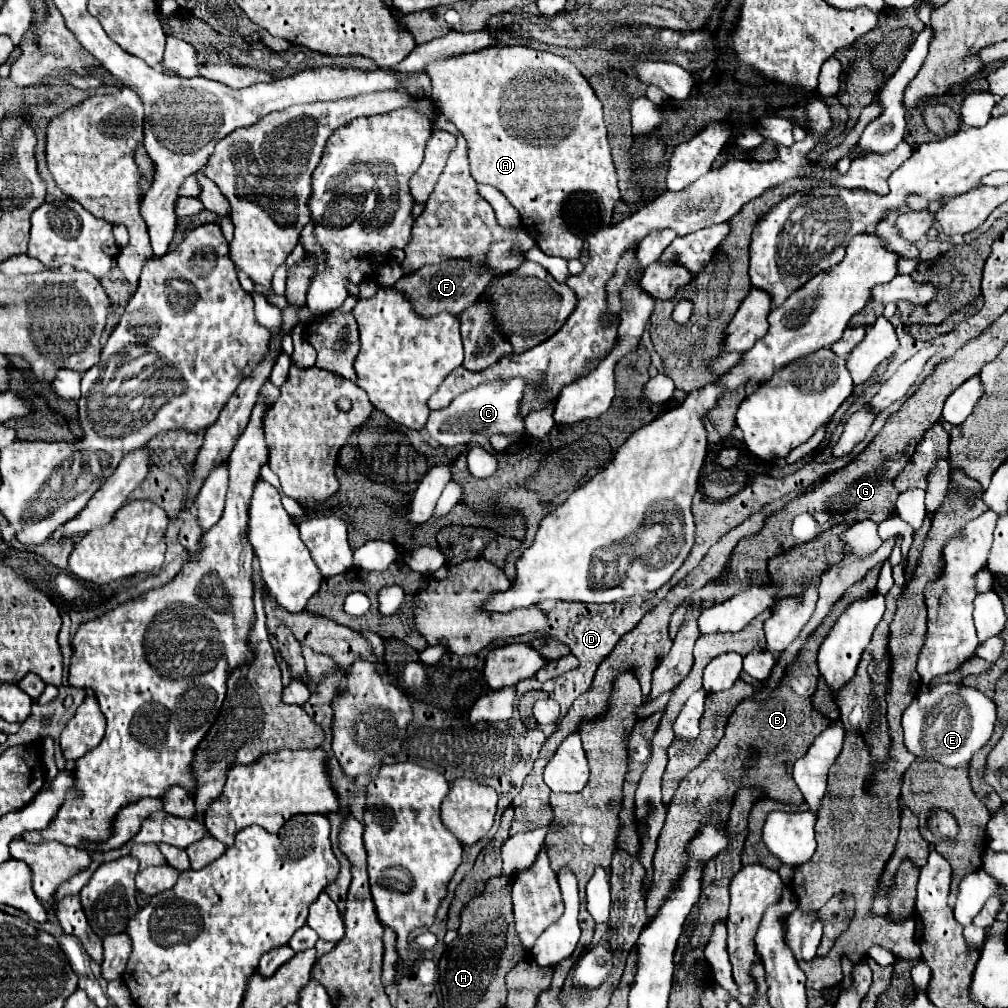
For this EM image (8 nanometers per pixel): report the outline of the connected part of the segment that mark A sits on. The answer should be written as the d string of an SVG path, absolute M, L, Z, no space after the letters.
M494 44L490 48L482 48L478 52L470 52L466 56L454 56L454 58L446 58L446 60L436 60L436 62L426 66L426 72L432 78L432 100L434 100L434 104L438 104L438 108L444 112L444 116L450 122L454 122L454 126L464 134L464 138L468 142L470 174L474 176L474 180L478 184L492 184L494 188L498 188L510 200L510 204L518 210L526 232L530 232L530 236L534 236L538 248L544 254L560 256L564 260L578 258L580 252L582 252L584 240L590 234L598 232L600 228L610 226L614 204L620 200L616 170L614 170L610 144L608 144L608 132L606 132L604 114L602 114L602 102L596 98L592 86L582 76L582 72L570 60L560 58L556 54L538 52L538 50L532 50L532 48L526 48L526 46L500 46L500 44L498 46Z

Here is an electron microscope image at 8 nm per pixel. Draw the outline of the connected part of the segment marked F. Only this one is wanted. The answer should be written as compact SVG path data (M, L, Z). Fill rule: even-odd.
M446 260L436 266L424 266L410 276L402 276L394 284L394 288L410 296L410 304L414 304L414 312L418 312L418 316L434 316L444 310L450 312L452 316L458 316L464 308L468 308L478 300L478 296L484 292L490 280L492 280L490 272L486 270L474 272L468 260Z

